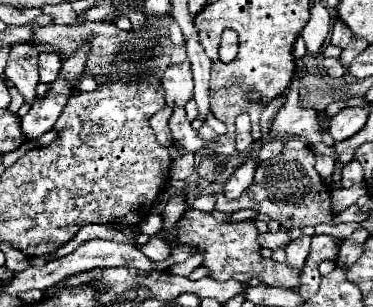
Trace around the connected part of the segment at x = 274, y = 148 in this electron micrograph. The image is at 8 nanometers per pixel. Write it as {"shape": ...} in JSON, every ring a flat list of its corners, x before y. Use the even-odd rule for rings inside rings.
{"shape":[[279,138,277,140,271,140,271,142,265,142,263,148,261,148,261,152,259,152,259,160,269,160,269,158,277,156,283,148,285,148,285,144]]}

